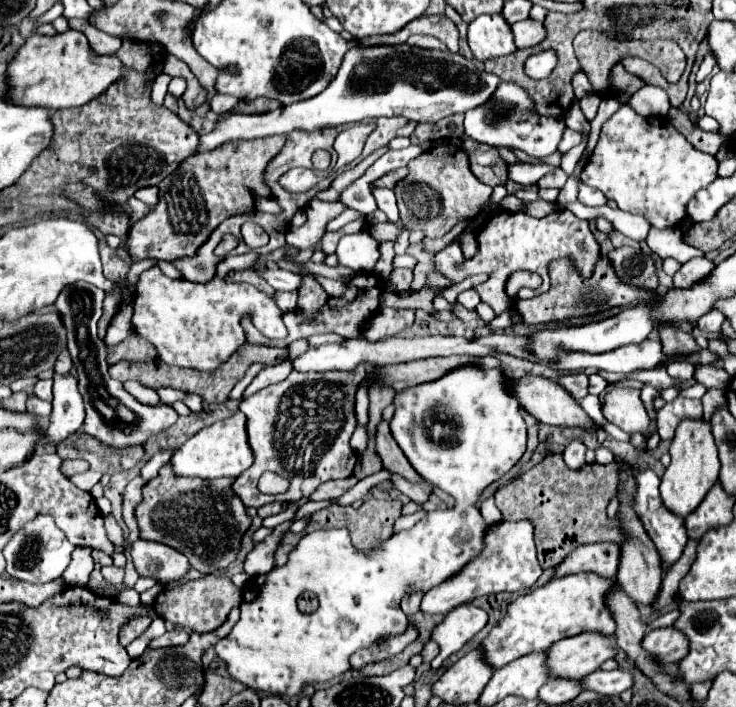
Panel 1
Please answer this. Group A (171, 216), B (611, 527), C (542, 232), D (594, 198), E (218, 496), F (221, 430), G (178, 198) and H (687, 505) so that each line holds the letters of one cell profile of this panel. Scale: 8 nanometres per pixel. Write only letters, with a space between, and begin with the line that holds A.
A G
B
C
D
E
F
H

